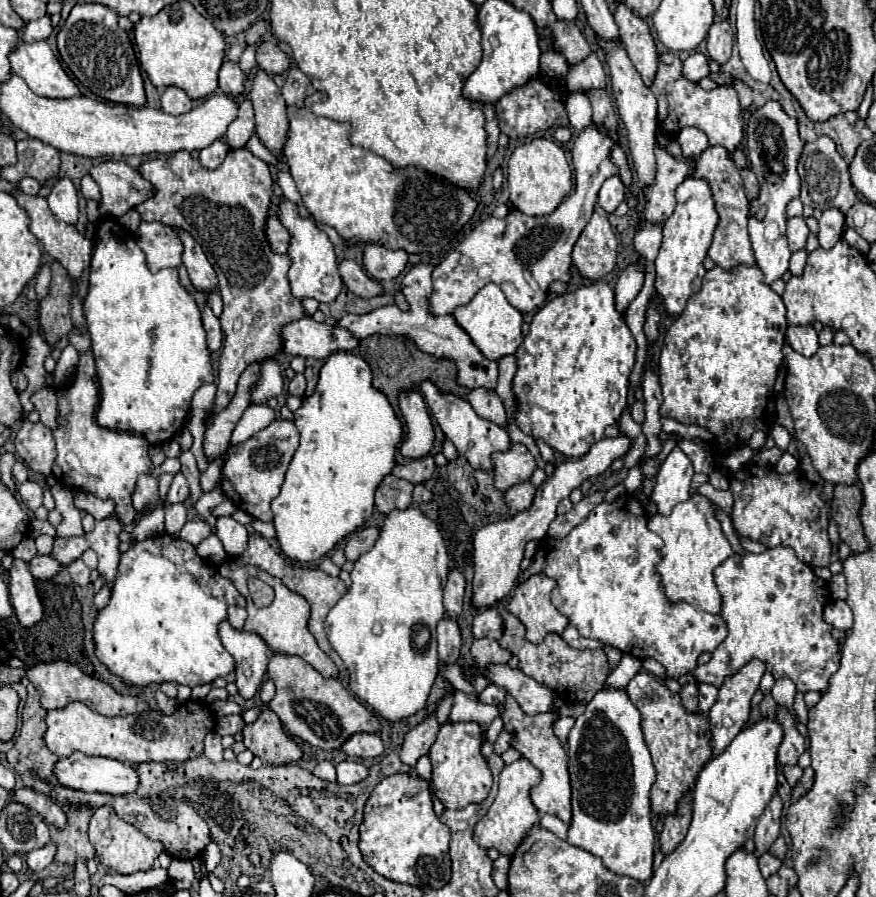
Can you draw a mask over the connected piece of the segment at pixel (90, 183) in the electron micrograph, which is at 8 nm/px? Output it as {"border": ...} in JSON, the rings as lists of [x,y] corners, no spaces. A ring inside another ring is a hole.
{"border":[[[86,174],[82,178],[82,194],[84,194],[84,198],[92,198],[96,202],[100,200],[100,188],[98,188],[98,184],[94,182],[94,178],[90,174]]]}

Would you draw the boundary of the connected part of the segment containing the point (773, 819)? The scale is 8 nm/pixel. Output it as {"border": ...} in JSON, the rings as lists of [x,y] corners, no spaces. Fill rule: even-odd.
{"border":[[[776,794],[758,820],[758,826],[756,826],[756,832],[754,832],[754,844],[756,844],[754,856],[762,856],[764,852],[768,852],[770,844],[774,844],[774,840],[778,838],[778,834],[780,834],[780,814],[782,814],[782,800]]]}

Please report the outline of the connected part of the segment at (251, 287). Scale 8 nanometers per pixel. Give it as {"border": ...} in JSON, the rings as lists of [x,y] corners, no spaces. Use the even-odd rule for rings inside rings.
{"border":[[[246,148],[230,150],[224,164],[216,170],[208,170],[200,166],[200,162],[194,160],[190,152],[186,150],[180,150],[174,156],[162,156],[162,158],[150,160],[142,164],[138,170],[146,180],[150,180],[156,186],[156,196],[148,198],[136,208],[142,220],[146,222],[156,220],[168,226],[188,230],[194,236],[194,240],[204,248],[206,258],[210,260],[210,264],[214,266],[218,274],[218,286],[220,286],[220,294],[224,300],[224,312],[220,314],[220,322],[222,322],[226,340],[224,340],[222,356],[220,356],[218,392],[214,396],[214,406],[204,420],[206,426],[210,426],[214,420],[214,414],[224,410],[234,398],[236,382],[240,374],[244,372],[244,368],[252,362],[262,362],[270,356],[280,354],[282,352],[282,336],[280,336],[282,326],[306,316],[302,302],[290,294],[290,284],[288,284],[290,258],[286,254],[284,256],[274,254],[266,242],[264,224],[266,224],[266,212],[270,206],[270,198],[272,198],[272,176],[270,176],[268,164],[256,158],[254,154],[250,154]]]}

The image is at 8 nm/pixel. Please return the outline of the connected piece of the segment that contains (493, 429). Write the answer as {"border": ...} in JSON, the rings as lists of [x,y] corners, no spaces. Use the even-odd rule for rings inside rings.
{"border":[[[424,382],[422,384],[422,394],[424,394],[424,400],[432,412],[432,416],[436,418],[436,422],[440,424],[442,432],[446,434],[448,440],[454,442],[454,446],[458,448],[458,454],[462,458],[466,458],[470,462],[470,466],[474,466],[476,470],[486,470],[490,472],[494,468],[492,464],[492,452],[500,452],[500,450],[508,450],[512,446],[510,442],[510,436],[504,428],[500,428],[498,424],[490,422],[490,420],[484,420],[480,418],[474,408],[470,406],[468,400],[464,398],[458,398],[454,394],[442,394],[434,384],[430,382]]]}

